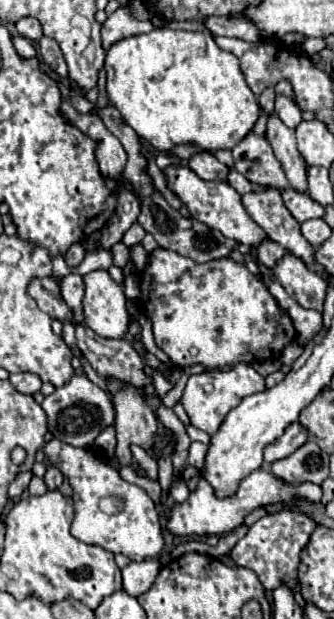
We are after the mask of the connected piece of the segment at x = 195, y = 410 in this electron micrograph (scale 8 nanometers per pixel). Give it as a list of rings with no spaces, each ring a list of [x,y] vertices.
[[[239,362],[227,372],[213,370],[213,372],[201,372],[201,374],[189,376],[181,404],[183,404],[185,412],[189,414],[191,424],[195,428],[199,428],[207,434],[215,434],[231,408],[235,408],[245,396],[257,394],[261,390],[265,390],[265,378],[259,372],[255,372],[255,368],[251,364]]]

